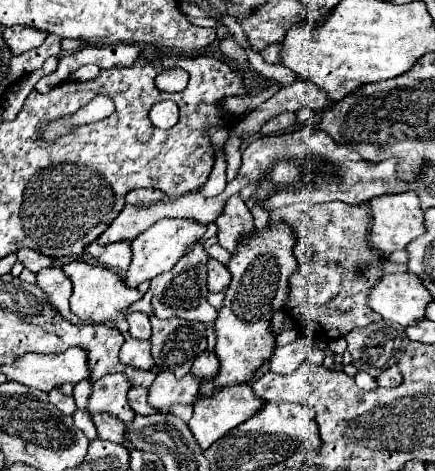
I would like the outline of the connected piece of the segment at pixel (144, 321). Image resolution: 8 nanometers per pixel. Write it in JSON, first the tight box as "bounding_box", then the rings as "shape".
{"bounding_box":[126,313,150,339],"shape":[[[128,313],[126,315],[130,323],[130,335],[134,339],[150,339],[150,321],[144,313]]]}

